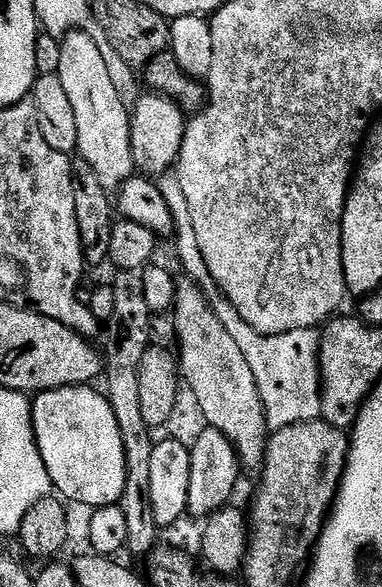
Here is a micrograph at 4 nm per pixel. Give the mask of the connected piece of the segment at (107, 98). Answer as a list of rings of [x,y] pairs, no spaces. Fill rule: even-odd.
[[[76,30],[60,39],[61,62],[57,74],[77,121],[78,159],[93,166],[101,186],[117,190],[137,172],[131,150],[131,112],[121,94],[117,94],[113,78],[109,78],[109,66],[101,58],[99,40],[89,35],[88,31]]]

